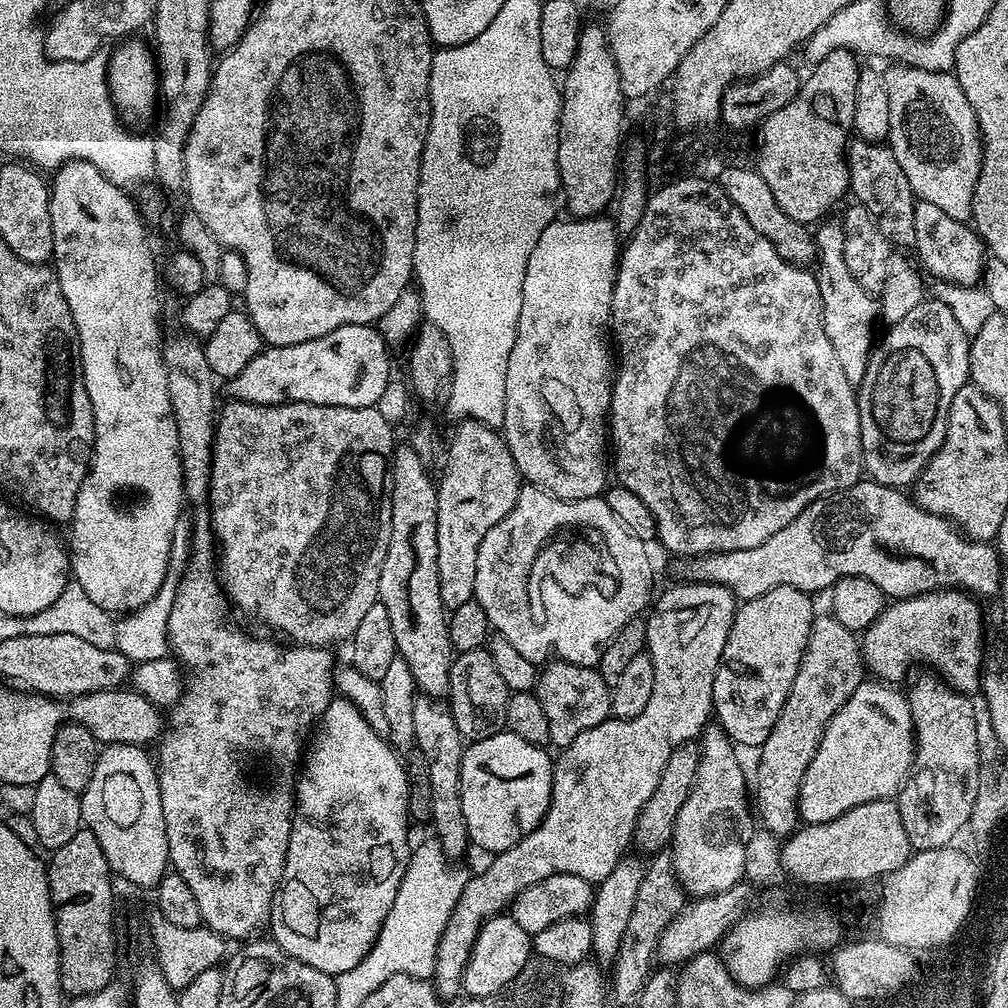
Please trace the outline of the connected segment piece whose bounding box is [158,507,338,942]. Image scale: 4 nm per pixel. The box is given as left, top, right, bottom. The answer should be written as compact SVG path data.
M207 507L200 508L197 512L194 512L194 527L190 541L188 566L185 568L179 584L176 585L176 597L174 598L174 606L171 607L170 622L168 623L168 647L171 655L181 665L186 666L186 679L184 681L184 693L180 695L178 702L172 705L166 716L167 727L163 729L162 739L158 744L158 747L160 747L158 775L160 777L160 793L162 794L162 818L166 818L168 858L171 867L176 874L185 880L186 885L190 886L191 893L194 894L195 901L198 902L198 910L201 911L201 918L206 927L224 937L225 941L240 940L236 942L244 942L257 934L263 933L260 932L263 928L265 931L269 927L272 919L272 904L276 901L276 890L280 887L280 879L284 873L286 850L290 842L292 813L294 811L293 777L288 777L284 772L276 772L269 778L268 785L265 788L252 788L252 780L248 777L248 768L244 763L247 762L248 756L260 756L263 752L280 752L276 756L278 767L294 767L293 769L297 767L302 756L302 749L306 744L306 737L313 731L314 725L320 717L323 716L328 703L334 699L334 673L337 671L338 663L336 664L335 658L328 653L331 651L327 647L314 644L297 646L291 642L275 644L272 640L259 640L256 636L247 636L242 629L235 628L228 621L230 601L225 596L224 589L218 579L217 564L218 556L214 551L214 533L210 512Z

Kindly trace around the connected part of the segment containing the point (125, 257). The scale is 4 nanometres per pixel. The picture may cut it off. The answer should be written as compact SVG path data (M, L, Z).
M67 160L55 169L50 180L50 222L54 234L54 250L52 260L56 277L62 286L62 294L66 294L66 302L70 306L70 314L74 318L76 328L80 332L80 361L84 371L86 394L90 394L90 406L96 419L96 441L92 447L92 462L88 465L88 473L78 490L78 498L74 506L74 514L70 521L72 528L72 544L70 540L70 572L75 583L90 594L90 602L105 608L110 614L127 614L142 607L162 586L168 573L170 548L174 532L178 526L178 518L185 511L184 471L180 465L180 447L178 446L178 430L174 422L174 414L170 406L170 394L166 386L168 368L164 365L162 351L162 335L160 336L160 300L156 297L156 256L152 253L152 244L148 241L146 223L137 201L127 195L125 189L114 186L106 178L102 178L94 166L85 160Z

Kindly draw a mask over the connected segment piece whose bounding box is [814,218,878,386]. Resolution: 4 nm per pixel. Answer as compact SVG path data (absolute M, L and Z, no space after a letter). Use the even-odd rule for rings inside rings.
M825 219L815 229L816 265L814 271L818 290L822 294L826 338L830 338L830 344L834 346L834 352L838 354L838 362L842 362L842 370L845 371L846 378L850 378L853 386L859 386L864 380L866 366L874 347L872 331L875 330L876 324L878 325L878 300L873 293L858 286L858 278L850 274L844 253L844 226L839 219L832 219Z

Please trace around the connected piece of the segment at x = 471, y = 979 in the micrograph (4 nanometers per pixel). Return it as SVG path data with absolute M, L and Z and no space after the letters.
M511 914L491 916L478 930L478 938L468 955L463 991L468 992L469 997L493 996L507 984L514 982L514 978L518 978L518 974L533 956L532 936L522 930L522 926L518 926Z

